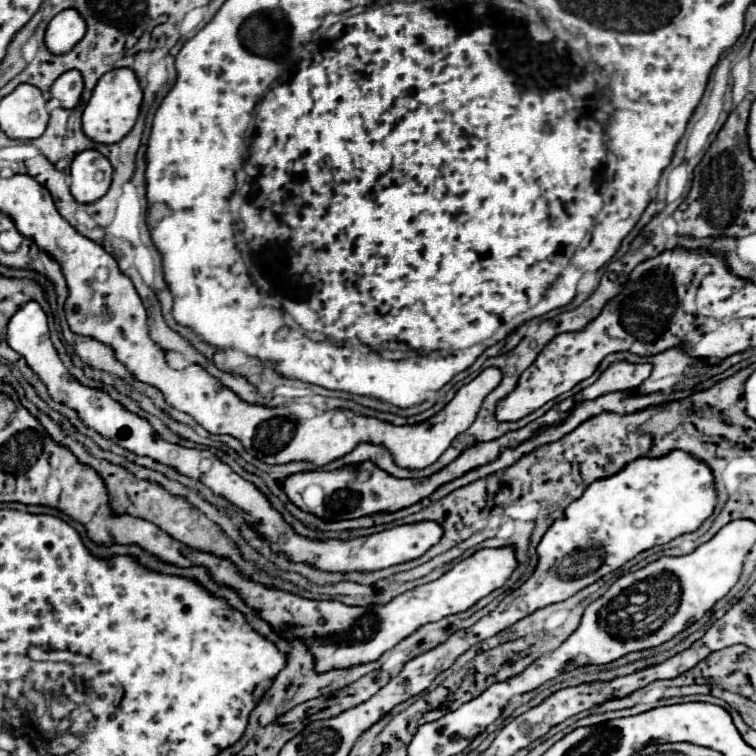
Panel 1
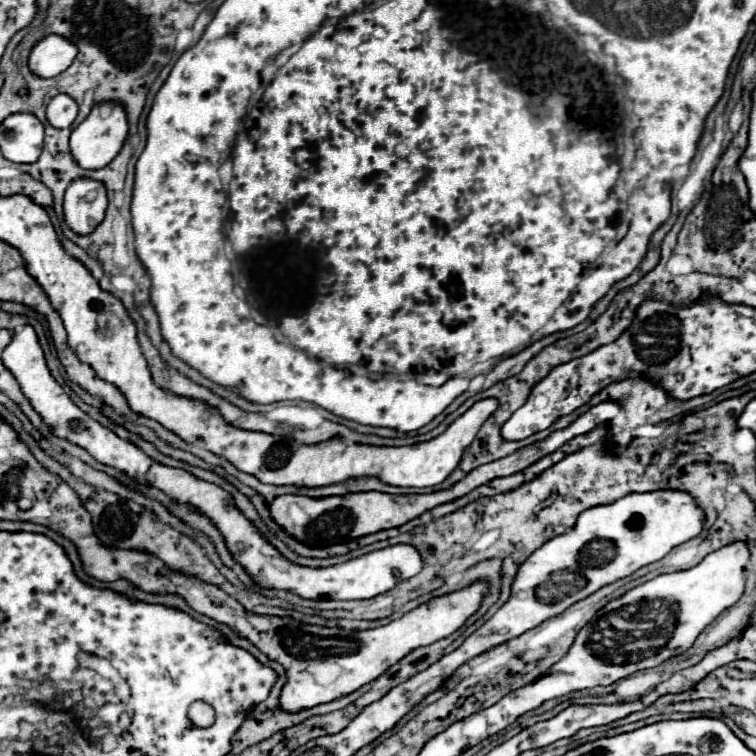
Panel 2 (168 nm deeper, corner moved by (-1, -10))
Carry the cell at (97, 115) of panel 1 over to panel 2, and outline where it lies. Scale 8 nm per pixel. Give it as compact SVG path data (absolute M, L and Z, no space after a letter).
M99 103L97 107L93 107L89 117L73 129L71 139L69 139L69 149L71 149L71 155L73 155L73 159L79 167L83 167L83 169L103 169L121 151L125 139L127 139L125 109L119 103Z

